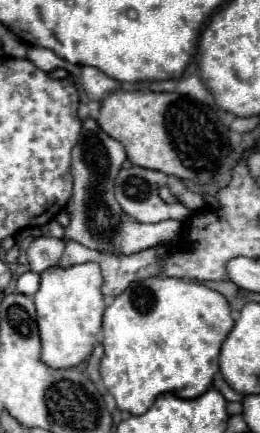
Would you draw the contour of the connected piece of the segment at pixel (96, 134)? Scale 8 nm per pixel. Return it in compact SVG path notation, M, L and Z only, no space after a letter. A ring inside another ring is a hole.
M94 119L82 121L82 133L80 141L72 149L72 195L66 205L66 211L70 215L70 225L64 229L64 241L76 241L88 249L100 251L100 253L112 253L112 255L134 255L140 251L146 251L162 241L172 241L176 237L176 231L180 231L182 223L178 221L162 221L156 225L144 225L128 217L118 201L114 199L114 181L122 169L122 163L126 161L124 147L106 135L100 125Z

